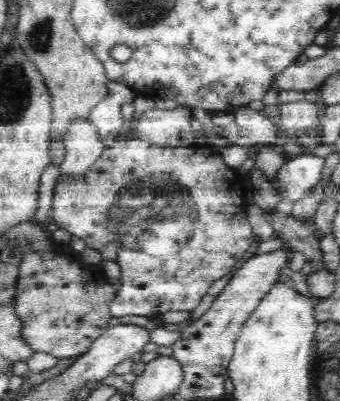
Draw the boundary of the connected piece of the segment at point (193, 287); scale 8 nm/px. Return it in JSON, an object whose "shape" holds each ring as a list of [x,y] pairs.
{"shape":[[[140,138],[115,140],[111,147],[105,147],[100,158],[84,174],[63,174],[58,178],[53,188],[53,201],[50,206],[50,228],[60,228],[71,232],[85,240],[90,248],[94,244],[94,248],[100,250],[111,242],[117,246],[115,260],[121,268],[121,286],[109,306],[112,316],[124,318],[138,315],[158,319],[161,314],[170,312],[170,310],[191,311],[199,304],[212,283],[228,274],[235,262],[246,254],[246,250],[252,246],[252,242],[255,240],[250,222],[246,217],[246,204],[237,202],[236,199],[233,186],[235,173],[236,171],[226,164],[220,152],[212,150],[210,146],[160,147],[158,143],[142,141]]]}

